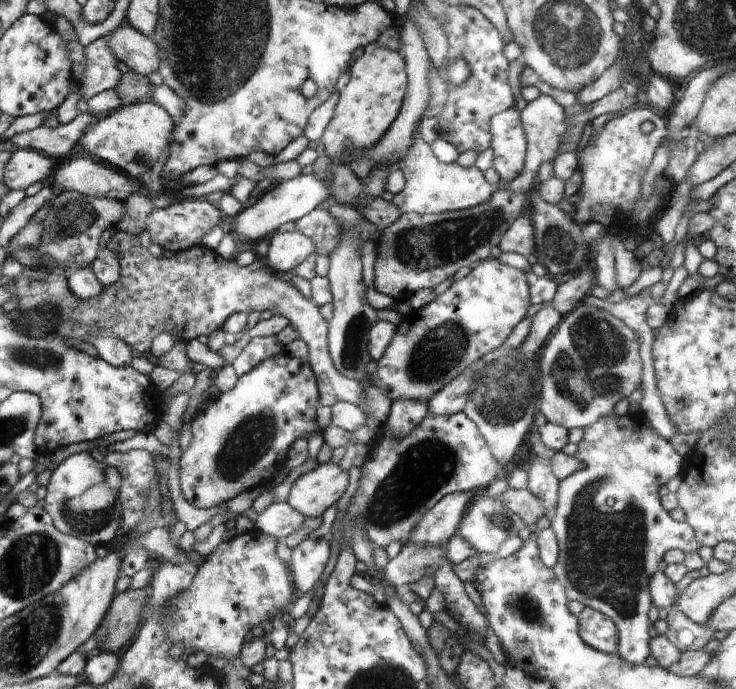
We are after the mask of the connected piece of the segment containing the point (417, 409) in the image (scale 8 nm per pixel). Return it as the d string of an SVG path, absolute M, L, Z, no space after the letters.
M399 398L392 401L387 416L386 428L401 435L411 431L429 414L429 404L426 401Z

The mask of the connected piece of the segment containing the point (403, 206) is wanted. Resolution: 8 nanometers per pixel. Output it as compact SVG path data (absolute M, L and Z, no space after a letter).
M419 131L415 133L413 145L399 160L396 167L402 170L406 183L403 190L394 195L391 202L401 213L434 215L468 210L488 200L494 192L493 187L484 179L484 173L476 165L463 167L456 161L451 163L439 161L430 150L430 145L422 139Z

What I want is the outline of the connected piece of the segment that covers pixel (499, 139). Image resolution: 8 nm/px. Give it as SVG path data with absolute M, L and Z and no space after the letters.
M514 107L496 113L491 118L493 167L502 181L509 183L524 168L527 140L521 125L521 115Z

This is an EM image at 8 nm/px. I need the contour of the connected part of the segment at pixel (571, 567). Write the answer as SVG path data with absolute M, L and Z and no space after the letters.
M614 410L608 412L607 415L601 416L594 424L583 428L583 438L577 444L578 450L575 452L576 460L579 462L579 467L576 472L573 472L568 478L562 479L559 482L559 499L557 502L557 509L555 517L551 520L550 530L552 534L556 535L559 555L557 563L554 568L556 580L564 587L566 596L569 600L578 600L586 607L593 608L602 614L605 614L612 622L616 624L619 632L619 643L617 655L628 662L635 665L644 665L648 656L651 655L649 642L650 642L650 627L648 621L648 610L652 606L651 594L649 593L649 582L654 573L658 571L658 564L663 559L665 552L670 549L678 549L686 553L698 553L701 544L697 541L695 532L692 527L685 521L678 522L671 517L661 503L661 495L665 490L667 482L675 476L681 475L682 470L682 456L672 447L669 440L660 436L654 430L654 427L649 422L637 424L630 420L630 415L616 415Z

